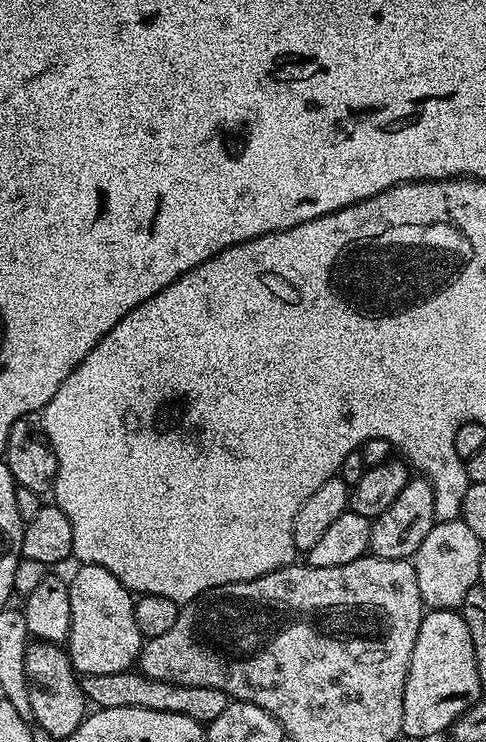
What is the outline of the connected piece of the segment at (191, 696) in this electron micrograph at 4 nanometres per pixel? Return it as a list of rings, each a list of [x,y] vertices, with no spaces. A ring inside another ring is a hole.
[[[129,670],[118,674],[90,674],[80,676],[80,689],[84,691],[84,699],[96,708],[141,708],[142,710],[162,710],[166,714],[186,714],[186,718],[194,718],[194,722],[207,726],[226,710],[230,698],[222,690],[214,690],[214,686],[178,686],[174,682],[158,682],[145,676],[139,670]]]

